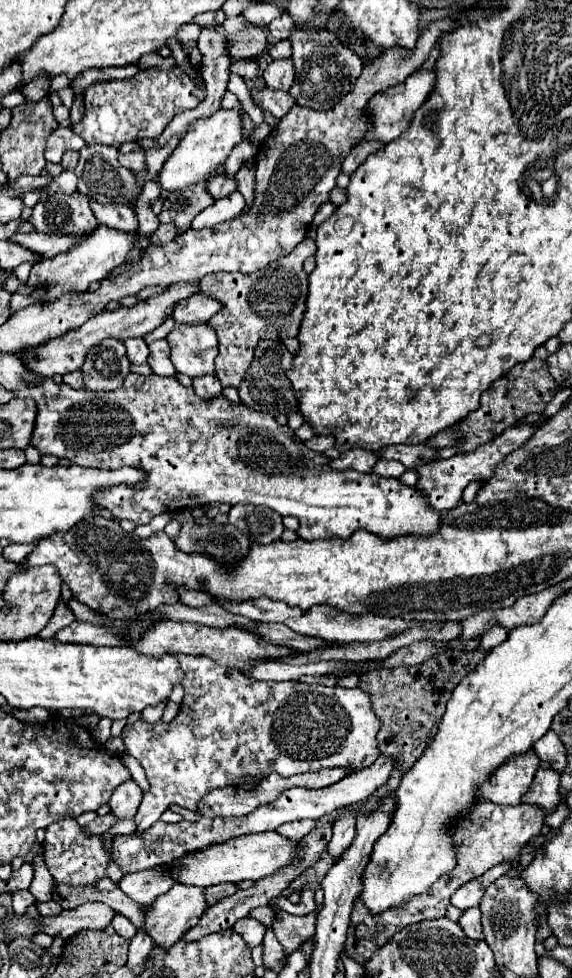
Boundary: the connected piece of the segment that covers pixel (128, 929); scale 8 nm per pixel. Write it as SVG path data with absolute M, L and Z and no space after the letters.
M116 915L114 919L112 919L112 927L116 929L116 933L118 935L122 935L122 937L126 937L126 939L132 939L134 935L136 935L136 927L132 925L132 921L128 919L128 917L124 917L124 915Z

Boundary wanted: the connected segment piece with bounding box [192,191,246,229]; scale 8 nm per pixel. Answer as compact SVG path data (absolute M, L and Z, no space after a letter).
M234 191L232 195L228 195L226 199L220 199L216 201L212 207L204 209L202 213L196 215L196 219L192 221L192 227L194 229L206 229L206 227L214 227L222 221L228 221L236 215L240 215L244 211L246 203L244 203L244 197L240 195L240 191Z

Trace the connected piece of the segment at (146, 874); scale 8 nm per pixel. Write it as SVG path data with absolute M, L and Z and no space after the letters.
M154 867L150 871L140 871L140 873L128 873L122 883L120 889L124 891L124 895L128 895L134 903L140 905L152 905L154 899L158 895L162 895L164 891L168 891L174 885L172 877L166 873L164 867Z

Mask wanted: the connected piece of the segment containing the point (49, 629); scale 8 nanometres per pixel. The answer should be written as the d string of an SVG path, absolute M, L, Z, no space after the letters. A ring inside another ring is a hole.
M60 601L60 605L56 607L56 611L54 611L54 615L52 615L52 619L48 621L48 625L40 631L40 637L54 637L60 629L64 629L66 625L70 625L72 621L74 621L76 617L74 617L74 613L72 613L72 609L64 603L64 601Z

